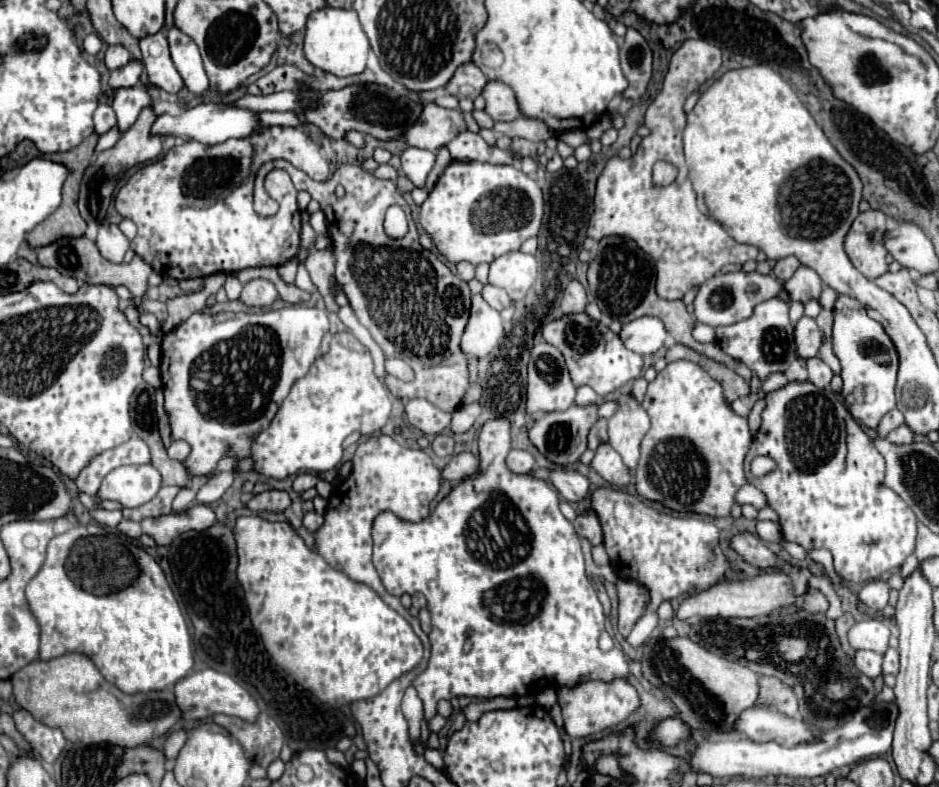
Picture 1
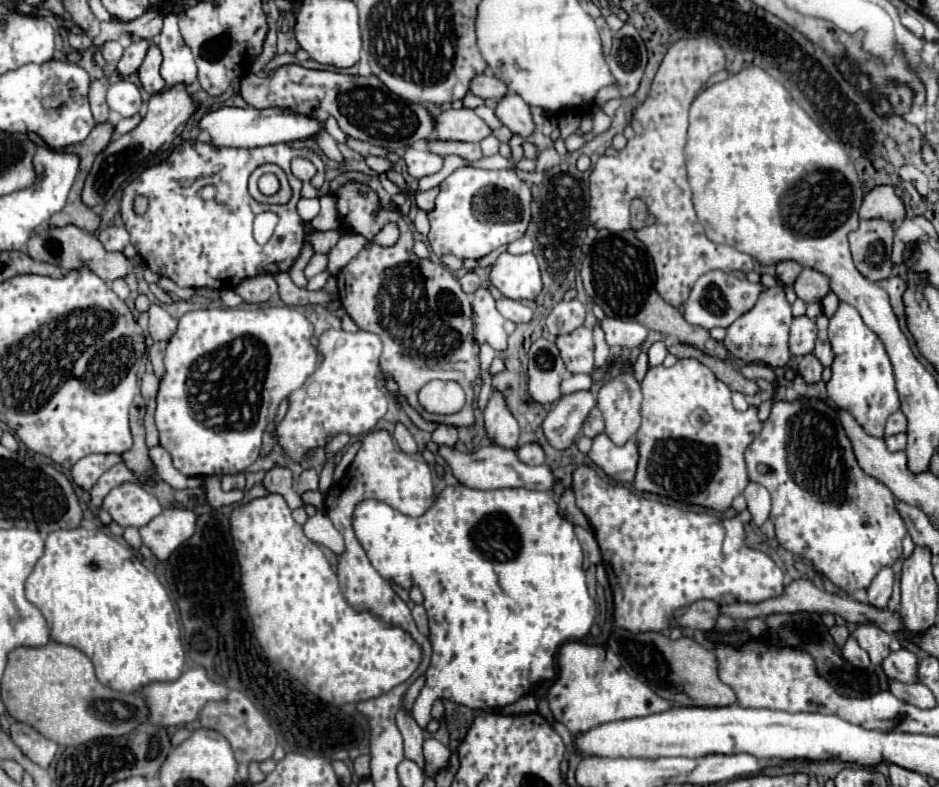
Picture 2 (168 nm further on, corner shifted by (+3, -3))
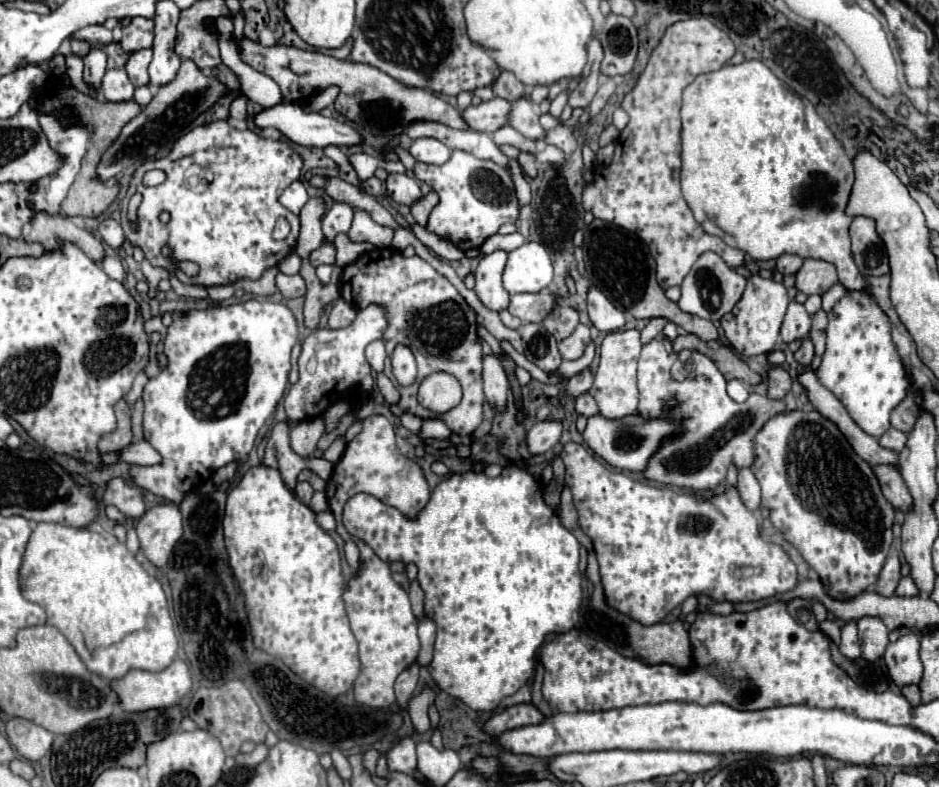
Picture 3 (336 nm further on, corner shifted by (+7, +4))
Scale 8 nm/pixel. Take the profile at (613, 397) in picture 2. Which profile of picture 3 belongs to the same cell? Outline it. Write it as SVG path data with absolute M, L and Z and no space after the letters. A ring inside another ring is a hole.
M621 329L621 331L613 331L613 333L605 335L601 349L599 349L601 359L599 359L599 367L595 371L595 383L589 389L589 393L593 393L593 397L597 401L603 417L621 419L621 417L633 415L637 411L639 391L637 391L635 373L637 373L639 351L641 351L641 339L639 339L639 331L635 331L635 329Z

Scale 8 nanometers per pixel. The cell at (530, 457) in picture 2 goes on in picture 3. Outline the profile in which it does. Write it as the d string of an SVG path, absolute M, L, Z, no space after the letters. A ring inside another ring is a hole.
M539 421L535 423L527 433L527 447L533 455L543 455L551 447L559 443L559 437L563 433L561 421Z

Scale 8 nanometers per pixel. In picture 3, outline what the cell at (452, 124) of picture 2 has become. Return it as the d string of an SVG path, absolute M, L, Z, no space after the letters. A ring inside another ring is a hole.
M495 97L491 101L485 101L477 107L469 107L463 111L463 119L469 123L471 129L475 131L485 131L493 133L499 127L509 123L509 113L511 113L511 103L507 99Z

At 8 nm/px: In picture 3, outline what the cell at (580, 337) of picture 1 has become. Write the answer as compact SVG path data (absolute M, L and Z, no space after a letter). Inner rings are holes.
M577 325L577 329L559 343L559 353L563 359L579 359L591 341L591 333L587 325Z

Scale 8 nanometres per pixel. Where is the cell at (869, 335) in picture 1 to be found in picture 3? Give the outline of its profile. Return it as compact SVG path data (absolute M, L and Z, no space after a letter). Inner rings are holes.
M851 291L829 311L827 349L815 373L865 433L881 437L891 427L891 411L909 393L911 379L891 339L891 323L871 293Z

